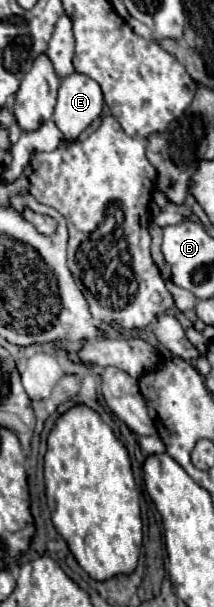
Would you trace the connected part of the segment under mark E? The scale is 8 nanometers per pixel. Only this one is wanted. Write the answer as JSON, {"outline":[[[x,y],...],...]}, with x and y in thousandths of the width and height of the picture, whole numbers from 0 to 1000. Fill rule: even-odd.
{"outline":[[[346,120],[280,137],[252,203],[318,232],[346,232],[477,186],[477,147],[402,124]]]}

